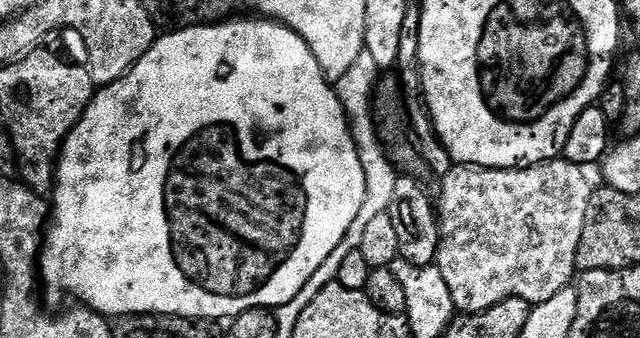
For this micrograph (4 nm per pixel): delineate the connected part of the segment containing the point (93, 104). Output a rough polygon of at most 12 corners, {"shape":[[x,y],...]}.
{"shape":[[162,34],[57,160],[39,275],[287,305],[358,216],[315,53]]}

